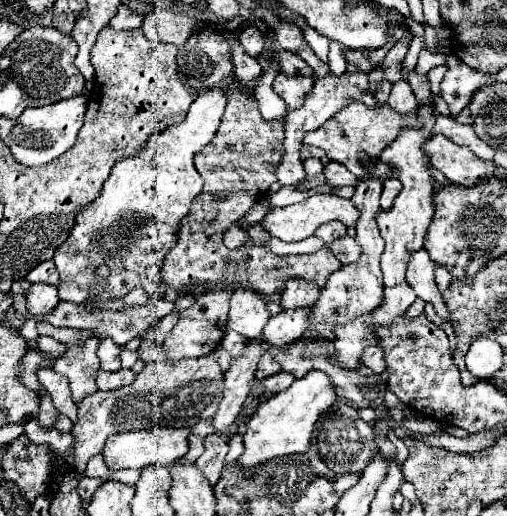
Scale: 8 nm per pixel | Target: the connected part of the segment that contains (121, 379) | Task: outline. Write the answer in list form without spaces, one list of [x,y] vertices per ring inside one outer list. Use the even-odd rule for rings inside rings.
[[[122,368],[118,372],[100,370],[98,372],[98,388],[100,390],[116,390],[116,388],[122,388],[122,386],[130,384],[134,378],[136,378],[136,372],[126,370],[126,368]]]

